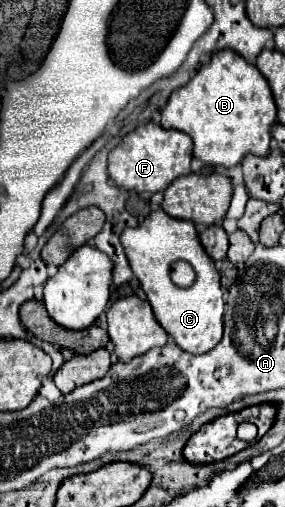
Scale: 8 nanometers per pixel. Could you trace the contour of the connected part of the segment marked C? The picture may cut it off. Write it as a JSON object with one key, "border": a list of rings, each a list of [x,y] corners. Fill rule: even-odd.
{"border":[[[156,210],[148,214],[144,222],[136,228],[126,228],[120,234],[120,242],[126,250],[134,276],[140,280],[140,286],[148,296],[158,324],[174,338],[174,342],[184,352],[210,352],[222,340],[224,300],[220,288],[220,274],[214,268],[214,260],[204,252],[196,226],[190,220],[176,220],[162,210]],[[176,260],[184,260],[194,268],[196,280],[190,288],[180,288],[170,280],[170,264]]]}

